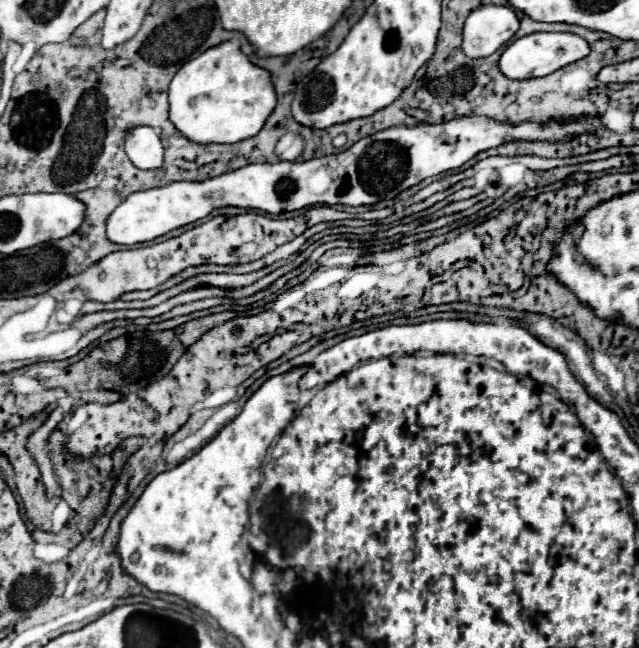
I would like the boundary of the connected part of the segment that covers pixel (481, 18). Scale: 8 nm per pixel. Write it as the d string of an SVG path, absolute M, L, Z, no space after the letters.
M482 5L464 23L462 51L470 59L484 59L510 41L516 31L518 17L512 7Z

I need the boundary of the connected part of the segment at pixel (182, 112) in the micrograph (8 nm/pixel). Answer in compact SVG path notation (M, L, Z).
M226 41L216 47L210 47L200 57L184 63L174 75L168 91L170 101L170 121L186 139L192 143L208 145L208 143L238 143L248 137L254 137L262 127L268 115L276 105L276 93L270 83L268 71L252 65L248 57L240 51L238 41Z

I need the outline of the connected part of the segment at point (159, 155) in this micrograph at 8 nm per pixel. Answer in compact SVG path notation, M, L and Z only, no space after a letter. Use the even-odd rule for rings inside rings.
M134 127L128 131L124 147L126 155L138 169L160 169L164 163L164 149L152 127Z

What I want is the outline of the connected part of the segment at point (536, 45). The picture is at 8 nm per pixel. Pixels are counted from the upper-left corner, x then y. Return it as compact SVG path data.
M530 33L526 37L516 39L514 43L510 43L504 53L500 55L498 61L498 69L510 77L510 79L532 79L532 77L544 77L554 73L556 69L574 63L582 57L586 57L590 53L588 43L572 33Z

